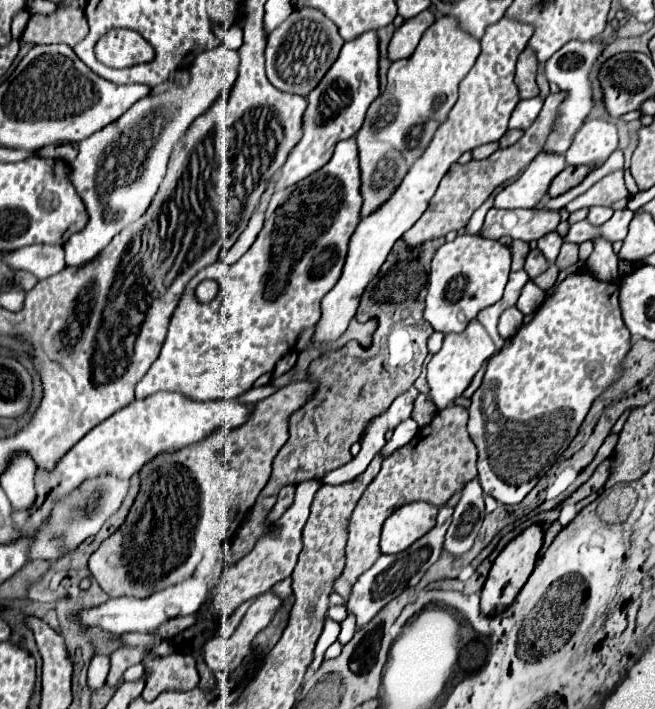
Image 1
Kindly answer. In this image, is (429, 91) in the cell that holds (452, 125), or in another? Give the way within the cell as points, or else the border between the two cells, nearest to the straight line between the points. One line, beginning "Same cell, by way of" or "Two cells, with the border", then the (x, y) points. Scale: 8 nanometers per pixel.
Two cells, with the border (413, 163), (425, 152), (439, 124), (447, 118), (447, 114), (455, 105), (458, 98), (459, 84), (471, 71), (475, 62)

